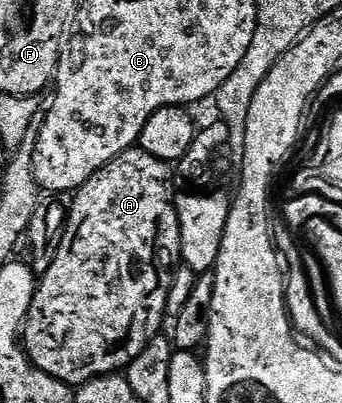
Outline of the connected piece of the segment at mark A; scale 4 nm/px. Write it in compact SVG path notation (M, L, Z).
M132 147L98 169L91 178L80 187L74 194L74 201L70 213L67 217L66 229L63 230L63 238L60 241L59 249L56 250L56 257L52 261L52 266L38 278L35 286L35 297L31 301L31 306L27 312L27 320L24 321L21 330L21 344L27 351L27 356L31 362L41 371L48 373L53 379L63 381L66 385L78 387L92 381L94 377L106 377L118 374L126 370L127 366L145 351L148 343L157 336L160 336L159 329L167 317L166 303L169 299L172 278L176 268L180 264L181 254L179 252L179 216L175 210L173 200L173 169L170 164L153 155L149 155L144 149Z

